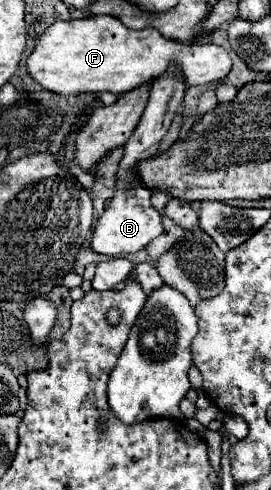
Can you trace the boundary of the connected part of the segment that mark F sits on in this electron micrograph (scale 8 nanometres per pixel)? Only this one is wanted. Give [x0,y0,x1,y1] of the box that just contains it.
[27,16,231,94]

